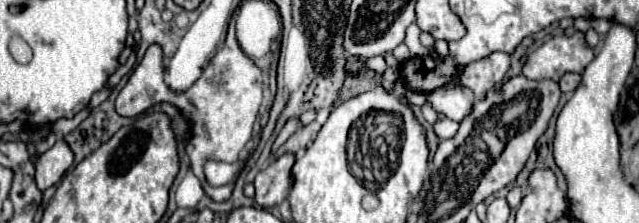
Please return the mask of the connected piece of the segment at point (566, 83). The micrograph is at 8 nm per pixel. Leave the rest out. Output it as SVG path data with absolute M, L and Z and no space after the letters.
M566 73L562 79L560 79L560 89L562 93L568 93L568 91L574 91L580 83L580 75L578 73Z

